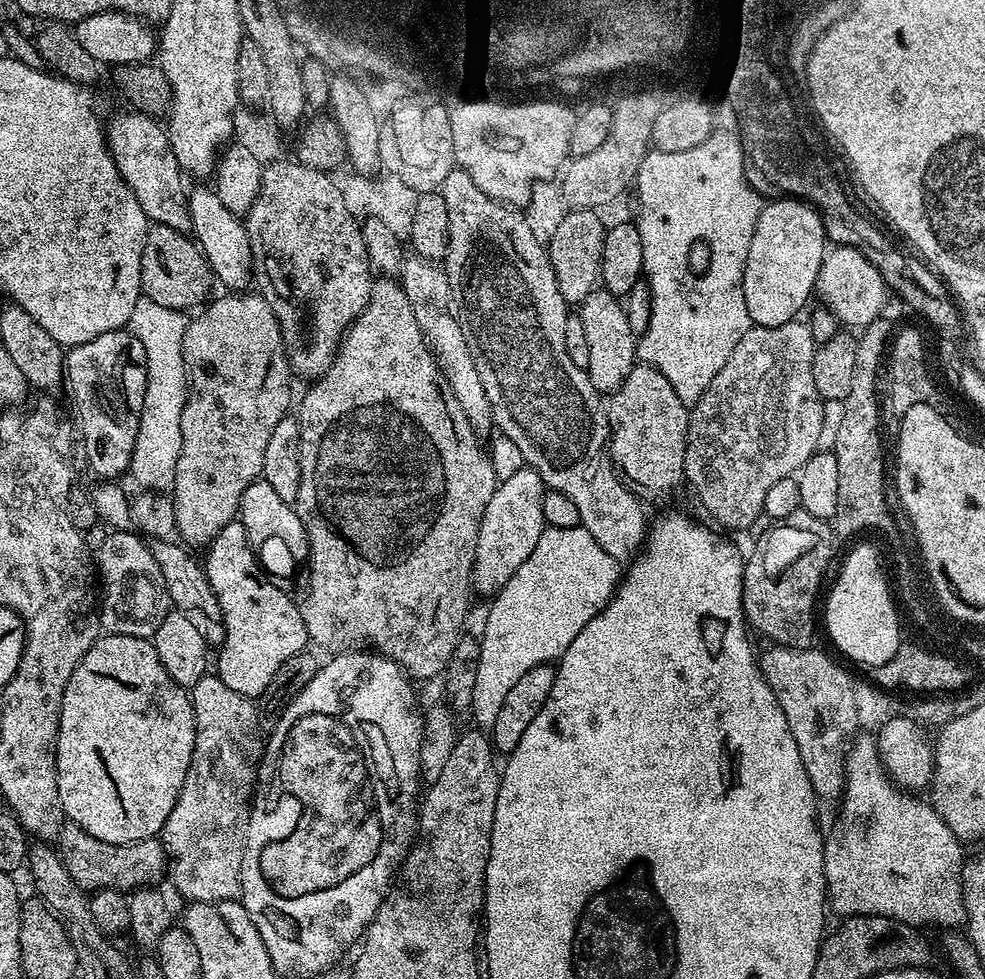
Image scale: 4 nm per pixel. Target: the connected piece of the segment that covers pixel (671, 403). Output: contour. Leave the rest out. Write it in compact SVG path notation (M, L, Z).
M637 363L630 370L630 374L626 374L618 391L611 393L606 404L606 411L612 462L616 471L629 485L635 486L647 497L646 495L668 496L679 484L685 483L684 459L686 458L690 408L689 405L682 402L682 398L678 398L678 394L674 394L674 386L670 386L670 382L666 382L666 378L662 378L660 371L649 364Z

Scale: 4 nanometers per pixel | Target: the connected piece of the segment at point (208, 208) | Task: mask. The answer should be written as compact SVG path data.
M211 187L191 189L188 192L188 209L190 210L190 232L201 252L212 267L212 275L217 281L225 284L228 290L244 290L253 279L252 247L245 221L236 216L226 206L222 206L222 198Z

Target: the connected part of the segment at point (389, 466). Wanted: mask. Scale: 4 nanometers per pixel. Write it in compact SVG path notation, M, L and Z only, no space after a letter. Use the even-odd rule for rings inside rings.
M380 278L373 283L370 302L344 333L330 370L326 370L323 376L315 377L309 384L312 385L309 386L308 393L300 400L300 412L295 413L298 421L300 481L294 505L308 535L308 589L304 592L304 600L299 601L308 639L313 645L325 648L328 654L378 652L404 669L409 677L417 681L431 681L436 669L444 664L451 651L461 613L468 611L470 597L473 595L472 567L478 542L478 526L498 483L492 460L487 451L481 448L480 452L476 445L477 433L472 431L462 414L450 386L444 380L444 373L418 326L418 318L414 318L414 310L410 310L410 302L395 279Z

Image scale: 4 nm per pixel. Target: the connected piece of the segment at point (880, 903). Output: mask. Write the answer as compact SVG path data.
M861 735L847 749L846 759L844 761L844 791L842 793L842 805L844 804L844 821L840 824L840 833L837 836L828 836L824 842L824 877L826 878L826 886L828 887L826 896L830 901L830 908L836 912L841 912L841 917L850 916L885 916L891 920L897 920L903 924L913 925L921 930L927 929L927 924L932 928L952 928L948 930L956 930L956 928L965 923L964 899L962 898L962 870L964 869L964 861L966 853L963 852L962 842L950 830L950 826L946 826L946 822L942 822L942 818L936 812L933 812L931 803L924 804L915 795L909 794L907 791L896 787L892 782L891 776L888 775L883 760L880 759L880 752L876 749L875 739L871 735Z

